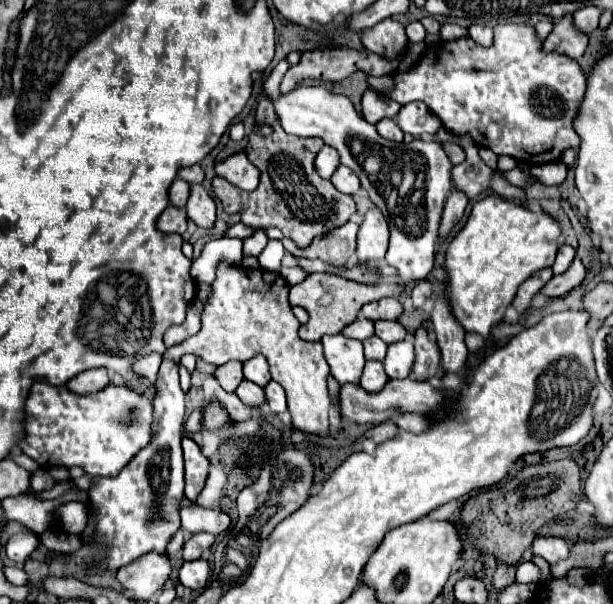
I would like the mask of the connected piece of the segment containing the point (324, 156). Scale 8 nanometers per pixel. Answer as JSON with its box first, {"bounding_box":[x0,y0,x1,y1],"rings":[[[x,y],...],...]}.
{"bounding_box":[315,146,339,178],"rings":[[[323,146],[321,152],[315,158],[315,168],[317,168],[319,176],[321,178],[331,178],[333,172],[337,170],[337,166],[339,166],[337,152],[333,148],[329,148],[329,146]]]}

